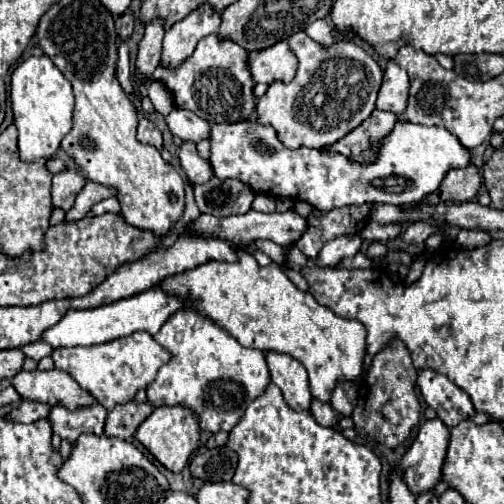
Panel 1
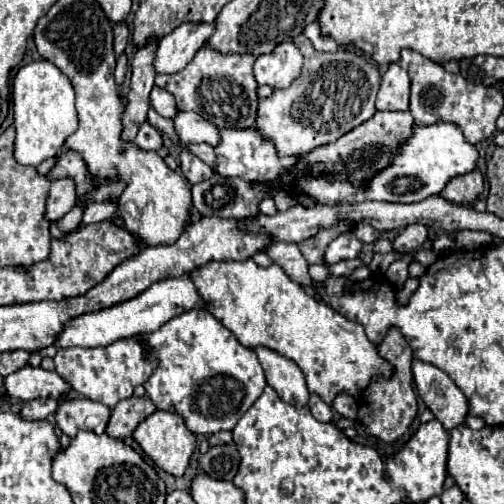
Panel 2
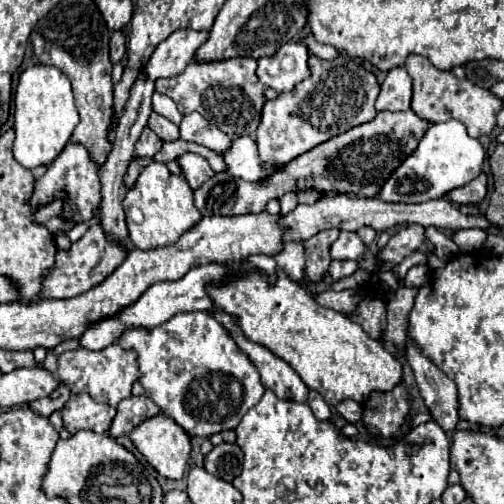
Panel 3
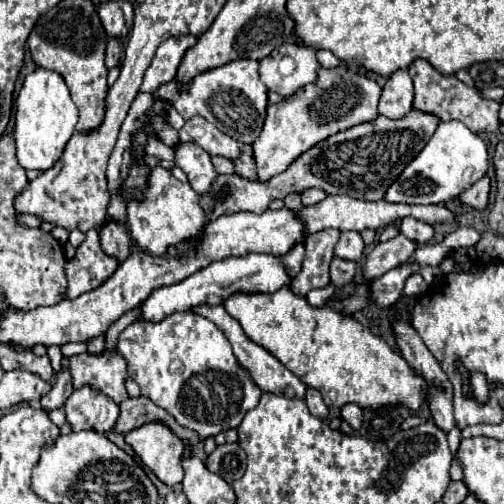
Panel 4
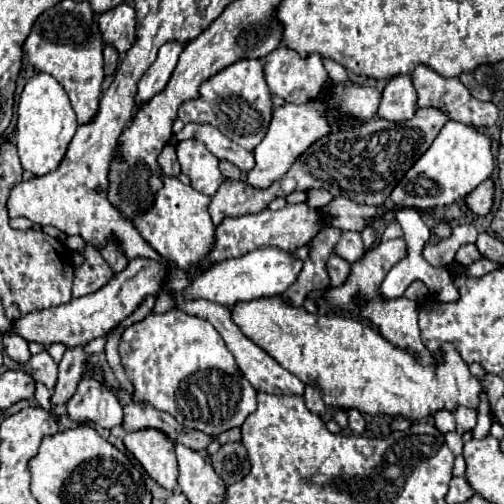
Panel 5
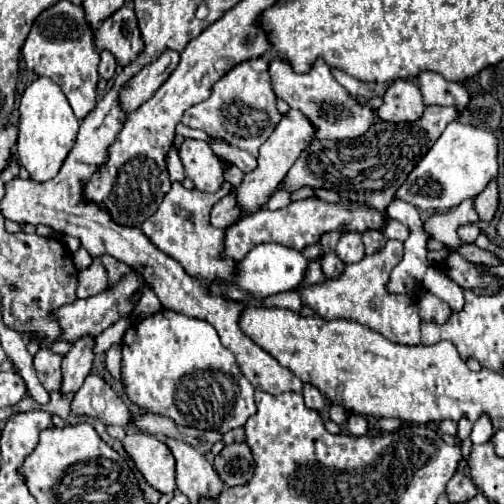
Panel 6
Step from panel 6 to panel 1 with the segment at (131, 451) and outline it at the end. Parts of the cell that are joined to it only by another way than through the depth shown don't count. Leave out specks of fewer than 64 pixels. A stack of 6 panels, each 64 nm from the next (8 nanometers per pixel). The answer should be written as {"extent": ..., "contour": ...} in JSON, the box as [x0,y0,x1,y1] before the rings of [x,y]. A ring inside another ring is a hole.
{"extent":[136,406,200,474],"contour":[[[160,406],[156,408],[136,430],[136,440],[170,472],[180,474],[192,452],[198,448],[200,442],[200,428],[198,428],[198,420],[196,416],[182,408],[182,406]]]}

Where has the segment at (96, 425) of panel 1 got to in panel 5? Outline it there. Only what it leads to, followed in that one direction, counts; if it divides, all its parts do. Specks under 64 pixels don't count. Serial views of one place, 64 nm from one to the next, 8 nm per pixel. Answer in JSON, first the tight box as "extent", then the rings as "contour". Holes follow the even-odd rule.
{"extent":[68,378,124,428],"contour":[[[82,378],[76,394],[68,400],[68,416],[74,422],[90,420],[102,428],[120,426],[124,420],[124,408],[114,392],[104,388],[94,378]]]}

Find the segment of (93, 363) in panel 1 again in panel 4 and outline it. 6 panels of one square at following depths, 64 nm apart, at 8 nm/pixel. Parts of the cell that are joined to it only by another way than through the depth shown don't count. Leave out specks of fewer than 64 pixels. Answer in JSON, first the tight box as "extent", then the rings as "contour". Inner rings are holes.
{"extent":[62,352,126,404],"contour":[[[102,352],[100,356],[94,354],[78,354],[62,360],[62,366],[68,366],[74,378],[74,388],[80,388],[84,384],[98,386],[104,394],[108,394],[116,404],[126,400],[126,364],[124,358],[114,352]]]}

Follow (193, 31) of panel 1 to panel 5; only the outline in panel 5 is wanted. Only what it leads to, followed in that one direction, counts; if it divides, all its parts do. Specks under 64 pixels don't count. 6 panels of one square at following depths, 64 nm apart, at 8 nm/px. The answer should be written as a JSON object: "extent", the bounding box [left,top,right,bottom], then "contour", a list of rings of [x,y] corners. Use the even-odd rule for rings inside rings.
{"extent":[134,42,184,106],"contour":[[[168,42],[160,48],[158,58],[144,72],[144,76],[138,82],[138,90],[134,94],[136,106],[140,106],[142,102],[148,102],[152,96],[156,96],[166,86],[166,82],[170,80],[174,68],[176,68],[176,62],[178,62],[178,56],[182,50],[184,50],[184,46],[178,42]]]}

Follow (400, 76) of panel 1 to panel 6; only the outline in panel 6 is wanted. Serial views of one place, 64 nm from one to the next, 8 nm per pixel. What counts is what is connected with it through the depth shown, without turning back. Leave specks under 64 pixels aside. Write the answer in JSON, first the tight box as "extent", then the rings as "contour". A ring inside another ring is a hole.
{"extent":[378,80,426,122],"contour":[[[396,80],[384,94],[378,118],[384,122],[416,122],[426,110],[418,86],[410,80]]]}

